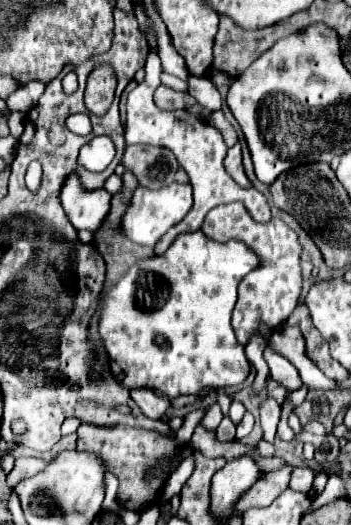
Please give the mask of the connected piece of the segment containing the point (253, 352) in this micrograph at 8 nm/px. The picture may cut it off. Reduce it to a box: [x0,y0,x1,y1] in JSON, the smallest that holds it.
[245,333,269,395]

